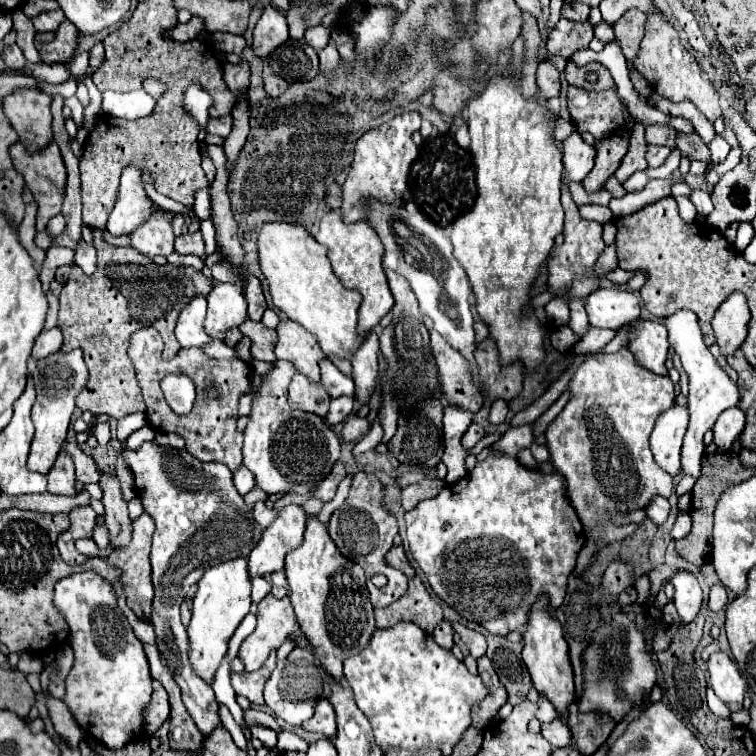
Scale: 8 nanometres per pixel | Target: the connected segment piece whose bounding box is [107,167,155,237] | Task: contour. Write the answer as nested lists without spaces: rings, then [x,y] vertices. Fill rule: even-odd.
[[[127,167],[121,175],[121,187],[107,221],[107,231],[115,237],[133,233],[151,217],[153,207],[151,197],[145,193],[141,173],[135,167]]]

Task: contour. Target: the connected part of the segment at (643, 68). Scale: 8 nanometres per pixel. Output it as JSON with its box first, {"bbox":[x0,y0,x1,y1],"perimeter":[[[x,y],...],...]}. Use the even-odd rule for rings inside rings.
{"bbox":[635,13,721,121],"perimeter":[[[659,13],[657,15],[649,15],[645,37],[641,41],[641,49],[639,49],[639,55],[635,59],[635,69],[649,81],[653,91],[657,91],[659,95],[667,97],[669,101],[679,103],[679,101],[689,99],[699,109],[699,113],[703,113],[709,121],[715,121],[715,119],[721,117],[719,93],[715,91],[715,87],[709,81],[701,79],[699,63],[681,45],[677,29]]]}

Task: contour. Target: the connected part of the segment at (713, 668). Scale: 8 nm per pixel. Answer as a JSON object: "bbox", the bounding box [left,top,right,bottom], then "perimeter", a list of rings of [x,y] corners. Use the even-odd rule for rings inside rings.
{"bbox":[709,651,747,705],"perimeter":[[[723,651],[715,653],[709,659],[709,675],[711,675],[711,689],[715,695],[727,705],[727,703],[743,703],[745,693],[747,693],[747,683],[739,675],[735,663],[731,657]]]}

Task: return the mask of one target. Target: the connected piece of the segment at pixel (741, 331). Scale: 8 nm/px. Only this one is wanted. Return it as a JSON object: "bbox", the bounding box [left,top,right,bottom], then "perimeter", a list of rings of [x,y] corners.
{"bbox":[713,291,751,355],"perimeter":[[[733,291],[731,297],[719,305],[713,317],[713,329],[723,355],[733,355],[743,345],[749,319],[751,313],[747,307],[747,297],[741,291]]]}

